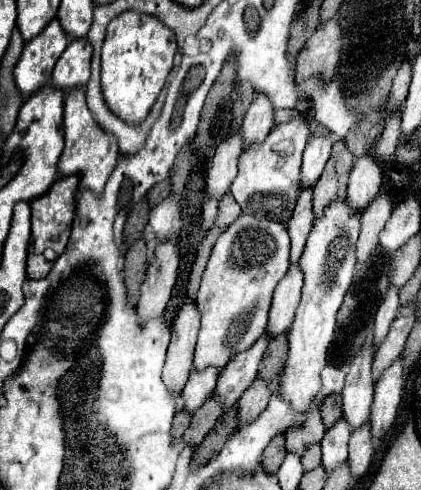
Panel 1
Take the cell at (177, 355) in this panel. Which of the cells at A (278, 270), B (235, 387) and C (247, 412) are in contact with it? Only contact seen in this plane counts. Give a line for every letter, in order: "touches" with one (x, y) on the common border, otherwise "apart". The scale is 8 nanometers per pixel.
A: touches (197, 332)
B: apart
C: apart

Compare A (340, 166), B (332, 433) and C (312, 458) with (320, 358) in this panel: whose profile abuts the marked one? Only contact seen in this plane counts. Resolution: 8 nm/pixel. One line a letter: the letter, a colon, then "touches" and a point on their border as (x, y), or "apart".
A: touches (329, 204)
B: apart
C: apart

